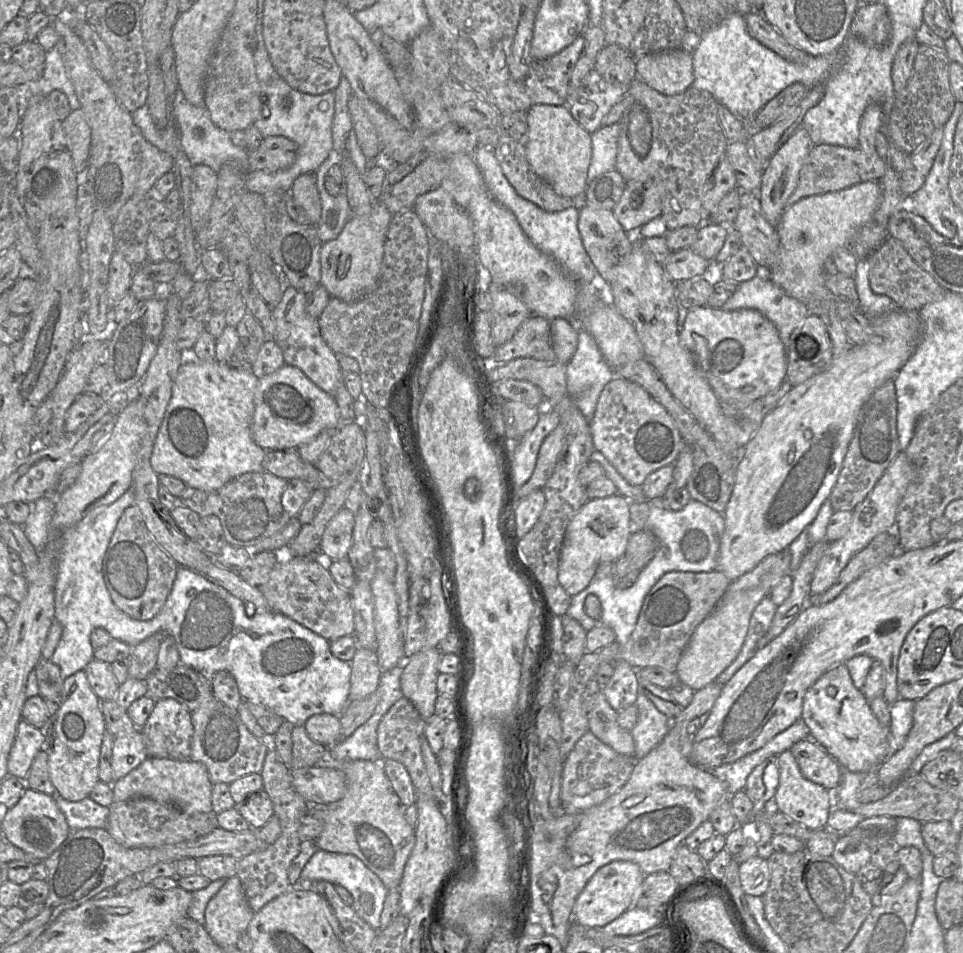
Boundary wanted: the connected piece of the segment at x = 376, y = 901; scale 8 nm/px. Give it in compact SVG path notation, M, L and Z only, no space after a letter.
M320 848L303 868L298 885L307 886L318 880L325 880L346 888L353 897L352 908L354 911L373 929L378 931L388 890L381 879L358 857L352 854L328 852Z

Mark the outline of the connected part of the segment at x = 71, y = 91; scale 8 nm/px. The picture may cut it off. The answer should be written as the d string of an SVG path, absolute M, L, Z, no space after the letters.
M56 48L48 50L45 54L43 83L47 90L63 92L68 98L72 111L81 107L74 86L66 73L62 57Z

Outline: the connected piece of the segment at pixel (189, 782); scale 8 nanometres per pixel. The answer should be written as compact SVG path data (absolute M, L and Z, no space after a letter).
M148 757L122 779L112 783L114 801L126 801L134 797L146 797L170 804L187 814L208 813L212 809L212 787L204 764L187 760Z

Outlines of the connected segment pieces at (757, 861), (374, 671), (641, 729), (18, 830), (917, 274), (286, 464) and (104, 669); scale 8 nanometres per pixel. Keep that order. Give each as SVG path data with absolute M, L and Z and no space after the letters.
M757 855L740 862L739 876L745 894L763 896L770 884L768 861Z
M357 648L351 667L350 701L362 699L374 693L383 672L376 651Z
M640 680L640 691L637 695L635 702L638 708L638 720L635 727L630 731L634 743L635 743L635 755L636 759L640 759L647 755L652 749L654 749L667 734L671 719L660 712L653 702L642 692L641 690L641 680Z
M26 789L15 806L2 809L3 838L36 861L43 861L53 854L64 843L69 833L64 814L54 798L48 794Z
M887 237L887 239L877 248L875 249L869 256L868 256L868 262L869 262L869 283L870 288L875 294L880 295L887 295L890 297L900 309L906 310L906 311L919 311L921 308L926 306L929 303L932 303L934 301L940 300L944 297L944 295L947 294L947 291L945 288L943 288L927 271L925 271L907 252L907 250L898 242L898 240Z
M297 449L266 450L262 466L280 478L304 480L314 490L327 490L330 485L315 464L303 460Z
M92 659L84 669L89 685L100 701L114 701L119 684L113 674L111 664Z

